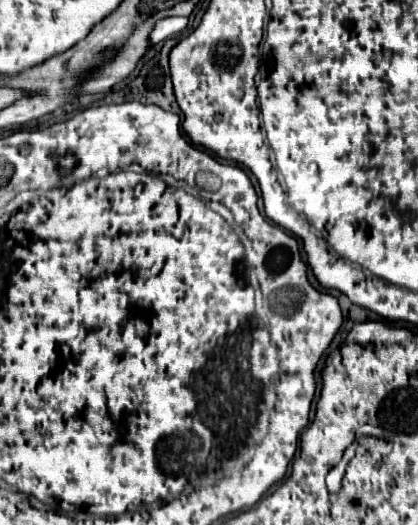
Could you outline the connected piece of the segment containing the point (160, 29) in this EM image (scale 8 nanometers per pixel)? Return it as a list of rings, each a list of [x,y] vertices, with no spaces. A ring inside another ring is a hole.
[[[176,16],[176,18],[164,18],[164,20],[160,20],[160,22],[154,26],[152,34],[150,34],[152,44],[158,44],[158,42],[170,38],[172,34],[180,32],[182,28],[186,28],[186,24],[188,24],[188,18],[178,18],[178,16]]]

